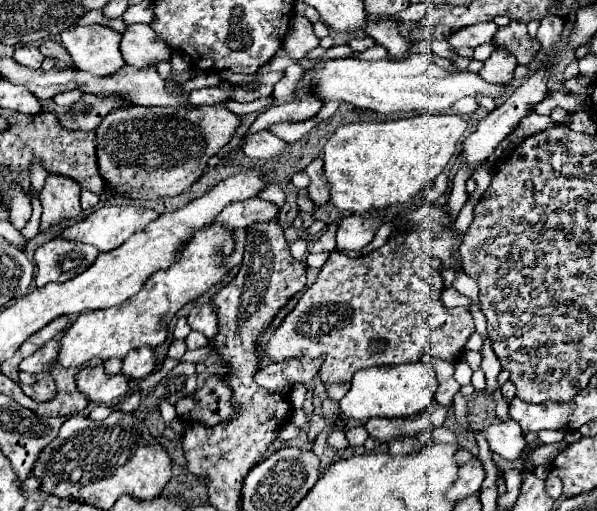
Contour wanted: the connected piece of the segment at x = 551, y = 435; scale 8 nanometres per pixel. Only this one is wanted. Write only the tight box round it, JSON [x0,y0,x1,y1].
[538,430,566,444]

